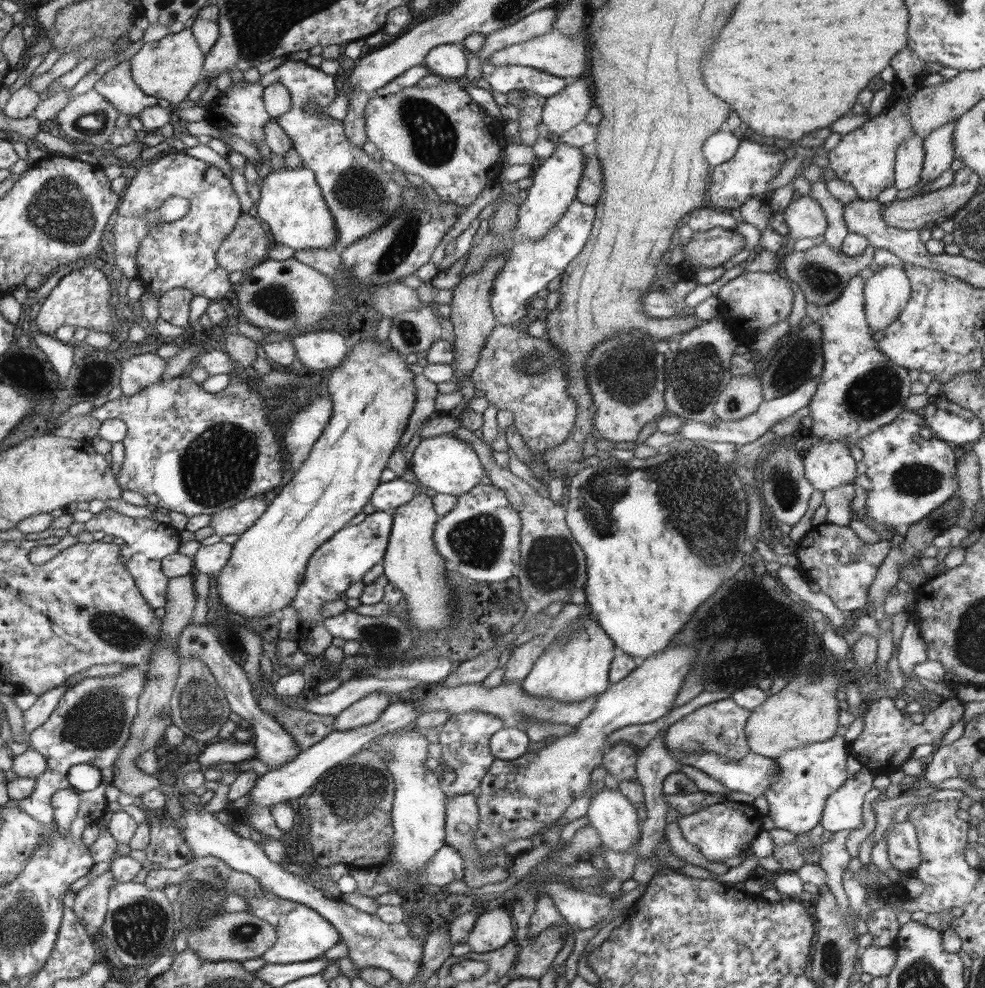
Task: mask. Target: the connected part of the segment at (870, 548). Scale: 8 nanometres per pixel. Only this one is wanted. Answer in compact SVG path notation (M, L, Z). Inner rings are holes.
M832 523L814 525L804 538L795 543L793 560L800 564L802 574L820 586L820 592L831 598L842 612L864 608L869 598L869 588L878 568L892 550L889 540L881 539L870 544L860 539L849 526Z

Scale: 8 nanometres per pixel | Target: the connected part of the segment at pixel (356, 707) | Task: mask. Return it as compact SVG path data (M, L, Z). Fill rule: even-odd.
M370 693L343 710L336 717L334 728L339 731L347 731L372 724L380 718L380 715L392 702L390 693Z

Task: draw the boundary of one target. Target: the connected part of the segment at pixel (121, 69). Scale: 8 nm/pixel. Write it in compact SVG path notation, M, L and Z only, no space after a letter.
M129 60L108 70L96 84L94 91L102 95L119 114L137 116L144 109L158 105L156 97L144 94L132 79Z

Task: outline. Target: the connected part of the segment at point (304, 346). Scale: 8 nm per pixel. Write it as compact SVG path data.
M306 332L291 341L304 371L335 369L347 357L351 346L338 332Z

